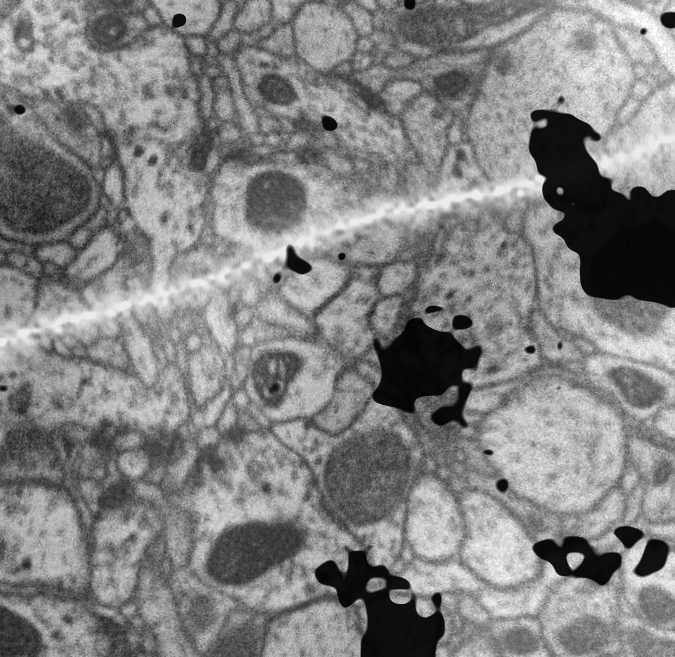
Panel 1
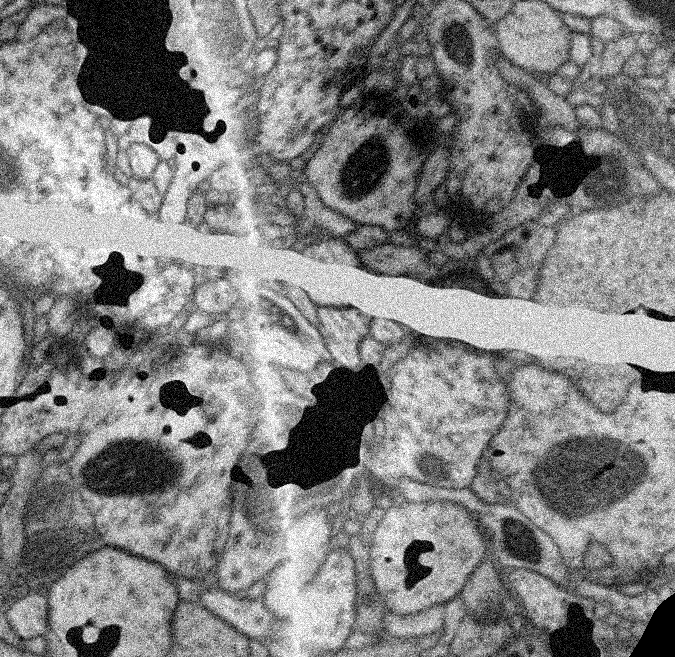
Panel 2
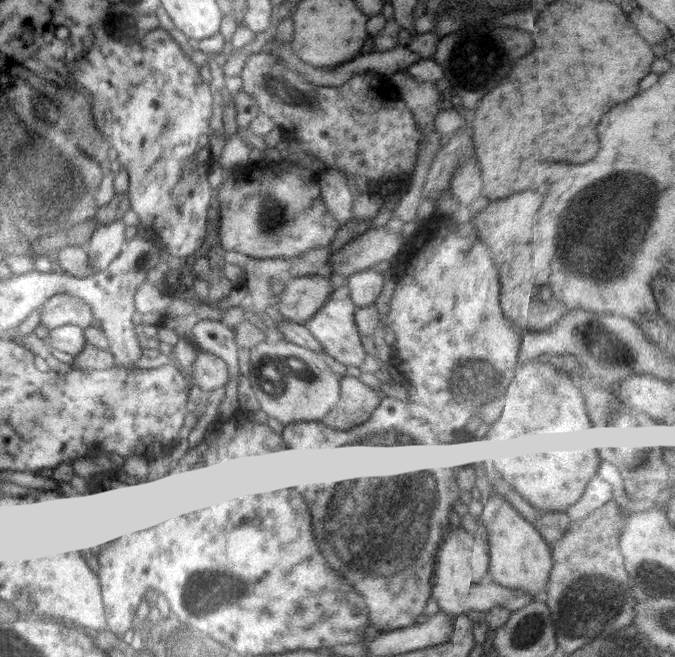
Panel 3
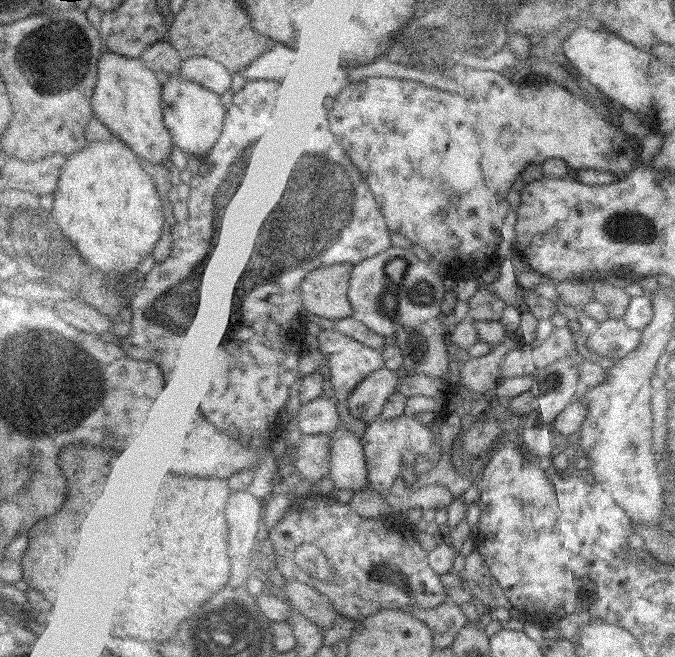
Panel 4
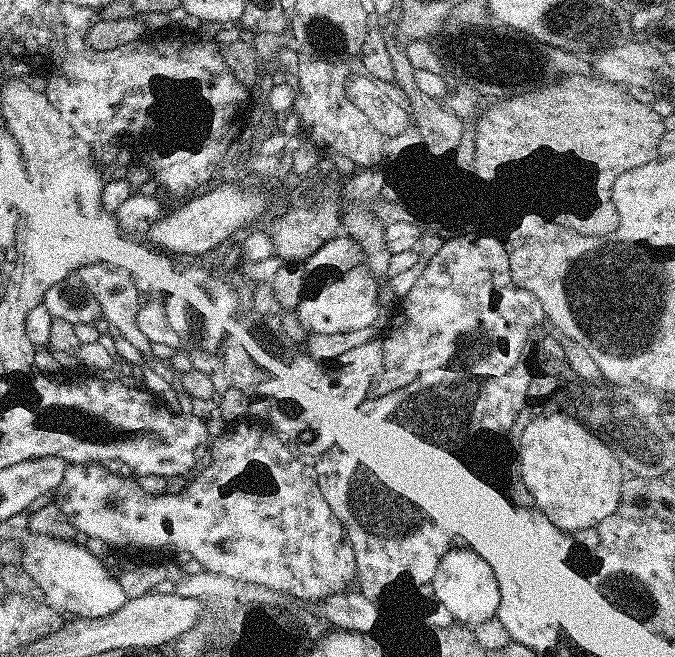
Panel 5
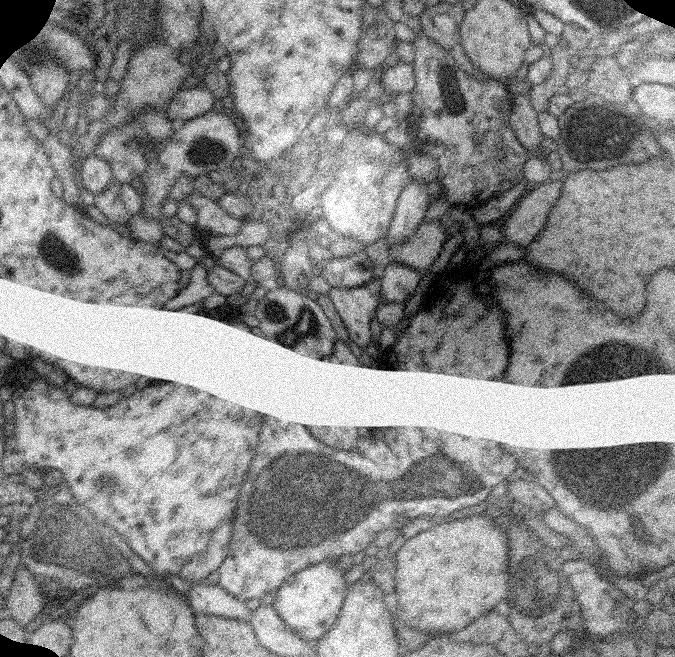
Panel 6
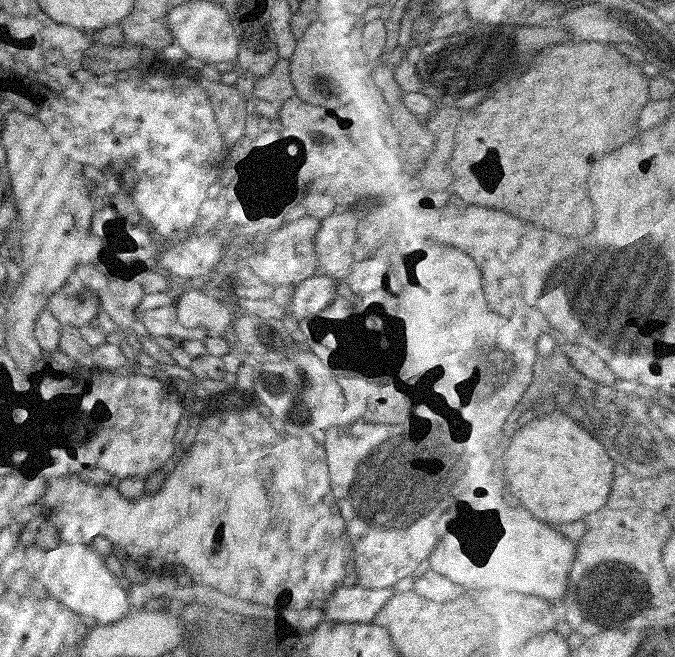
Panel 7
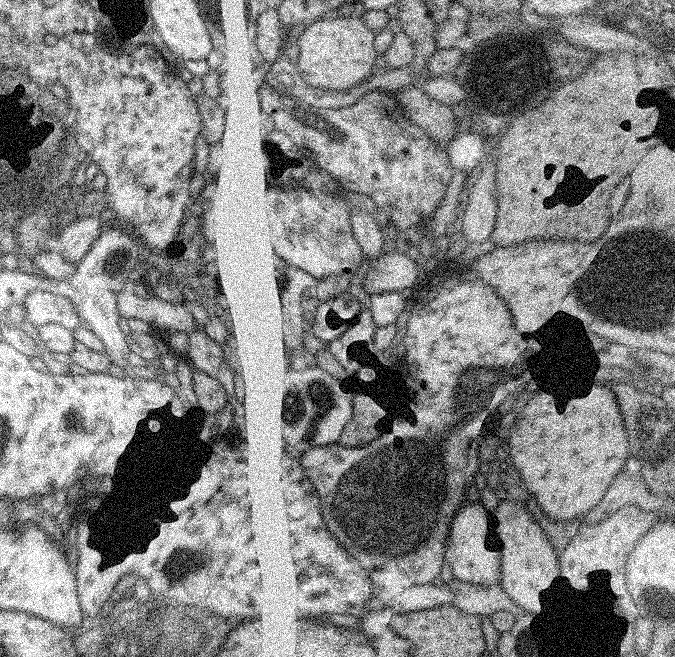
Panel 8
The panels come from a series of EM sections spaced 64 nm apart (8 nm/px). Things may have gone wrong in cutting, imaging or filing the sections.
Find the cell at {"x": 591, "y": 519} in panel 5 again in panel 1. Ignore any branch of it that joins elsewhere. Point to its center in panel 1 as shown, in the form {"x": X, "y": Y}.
{"x": 564, "y": 449}

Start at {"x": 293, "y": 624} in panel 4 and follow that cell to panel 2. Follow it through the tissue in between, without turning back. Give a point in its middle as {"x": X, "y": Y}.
{"x": 616, "y": 53}

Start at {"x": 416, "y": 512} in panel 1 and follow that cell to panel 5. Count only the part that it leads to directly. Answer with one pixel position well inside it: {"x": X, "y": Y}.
{"x": 465, "y": 583}

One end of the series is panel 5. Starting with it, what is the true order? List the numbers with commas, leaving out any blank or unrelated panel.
5, 7, 4, 6, 8, 3, 2, 1

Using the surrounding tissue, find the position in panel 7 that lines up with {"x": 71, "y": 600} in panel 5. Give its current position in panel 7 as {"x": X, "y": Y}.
{"x": 82, "y": 606}

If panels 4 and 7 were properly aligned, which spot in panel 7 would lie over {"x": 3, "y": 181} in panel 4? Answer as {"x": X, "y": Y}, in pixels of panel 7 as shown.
{"x": 663, "y": 489}

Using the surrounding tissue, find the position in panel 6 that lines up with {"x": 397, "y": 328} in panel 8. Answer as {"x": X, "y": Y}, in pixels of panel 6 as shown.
{"x": 400, "y": 314}

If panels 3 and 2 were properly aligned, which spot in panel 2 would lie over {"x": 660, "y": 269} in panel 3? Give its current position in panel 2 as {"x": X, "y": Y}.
{"x": 601, "y": 536}

